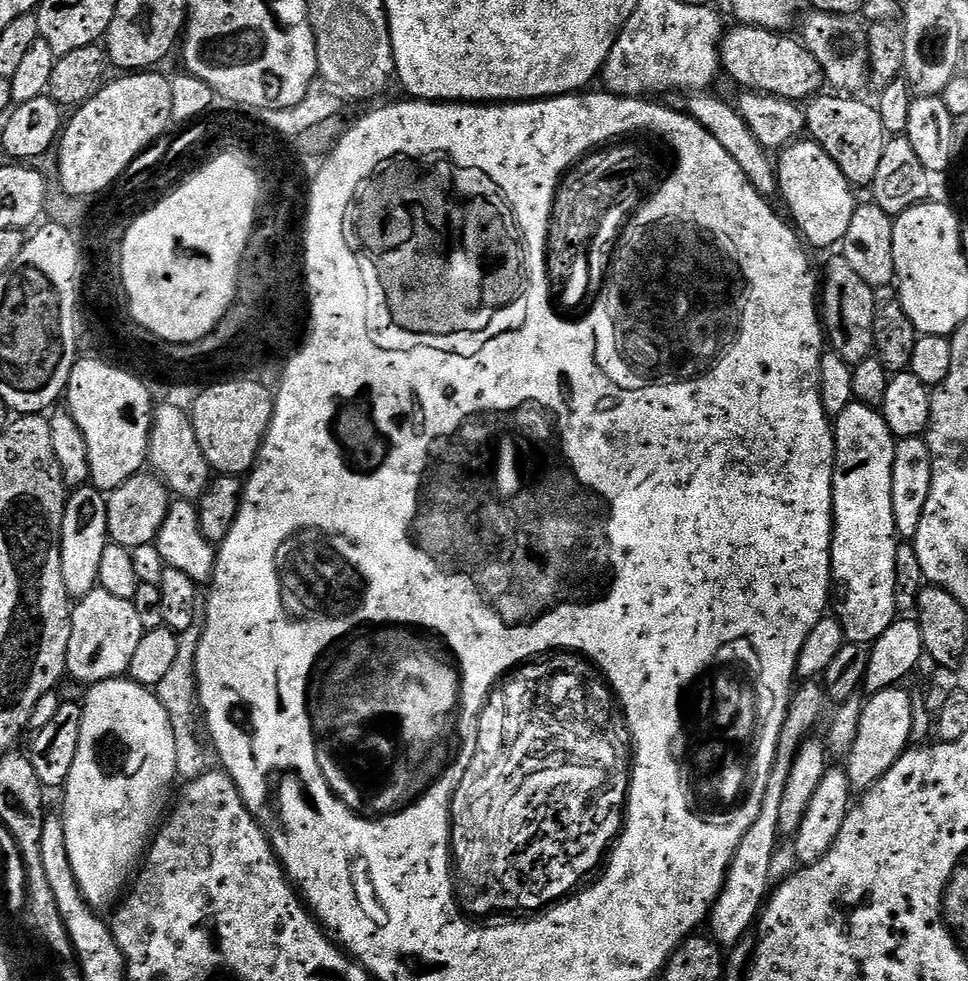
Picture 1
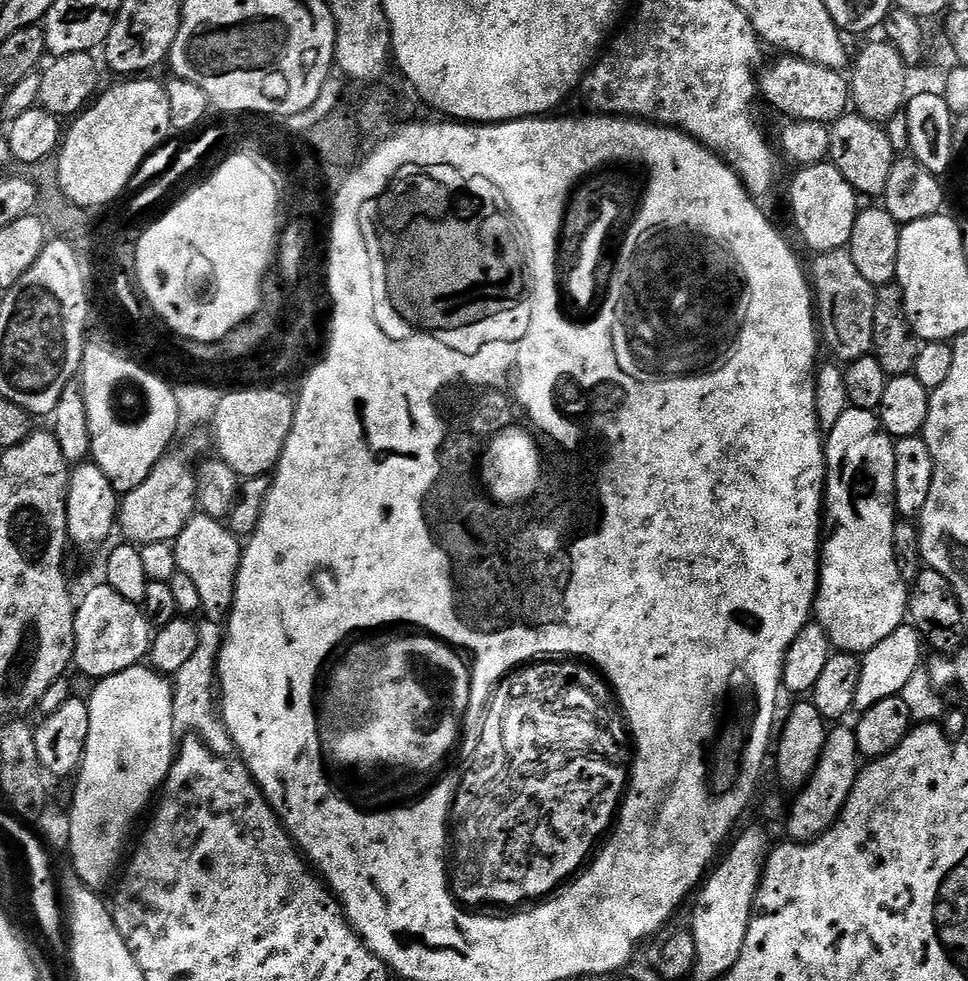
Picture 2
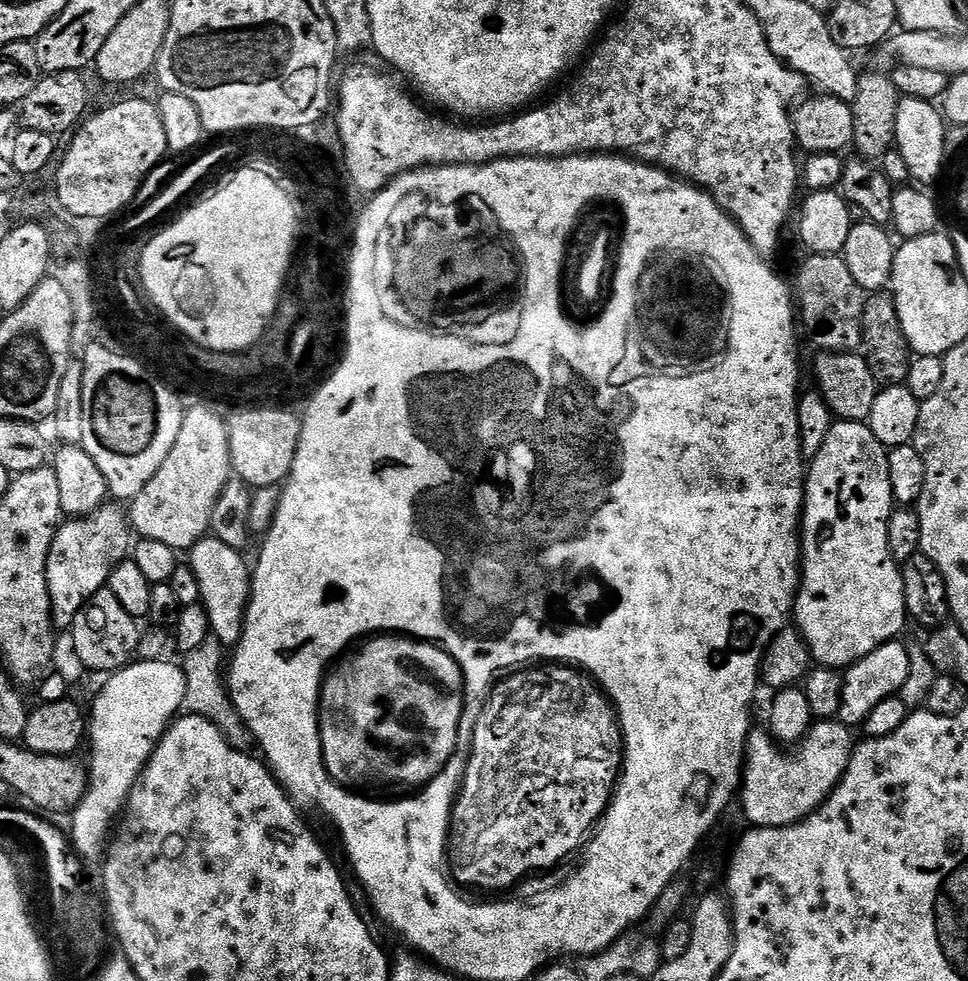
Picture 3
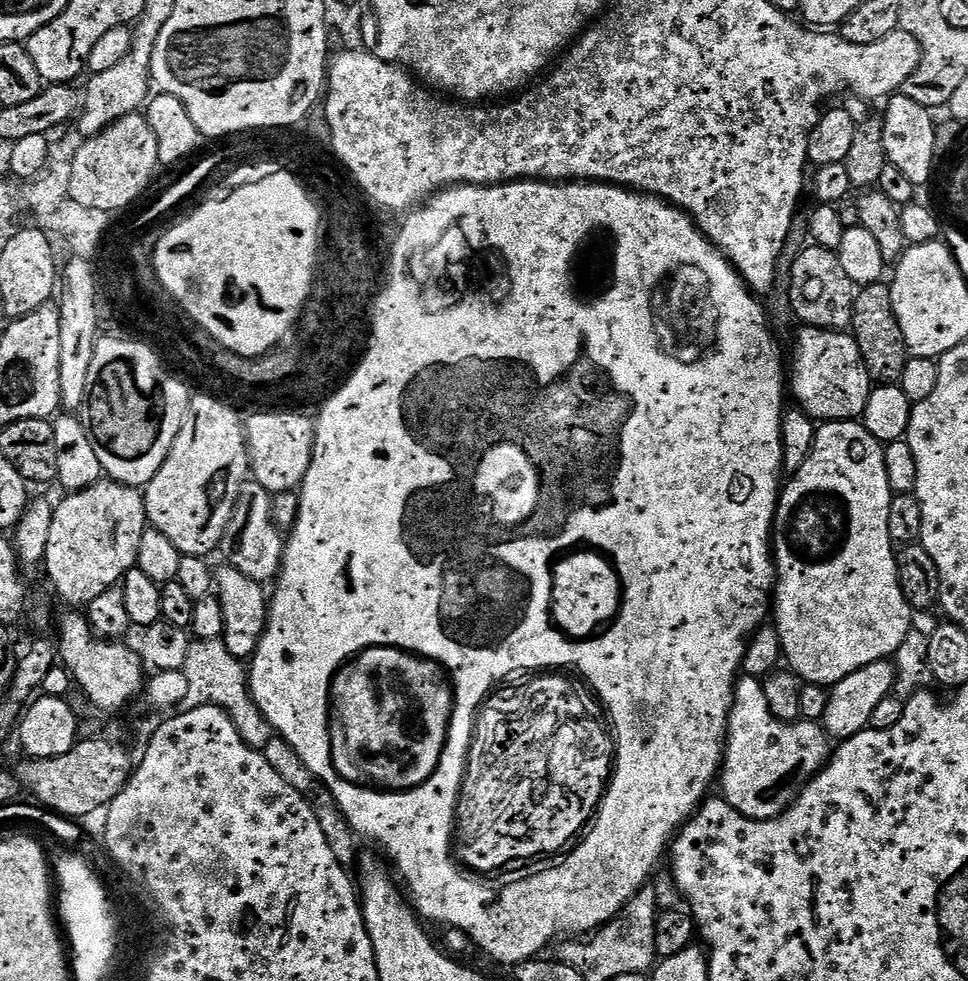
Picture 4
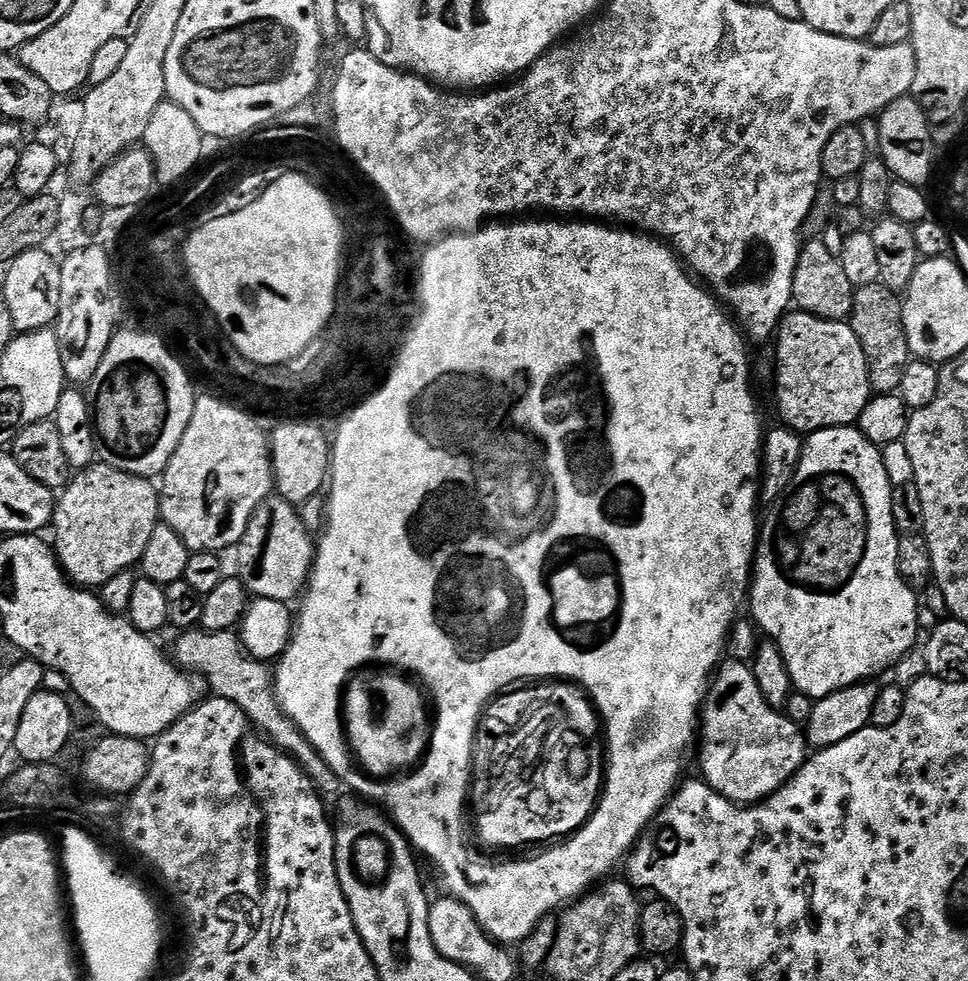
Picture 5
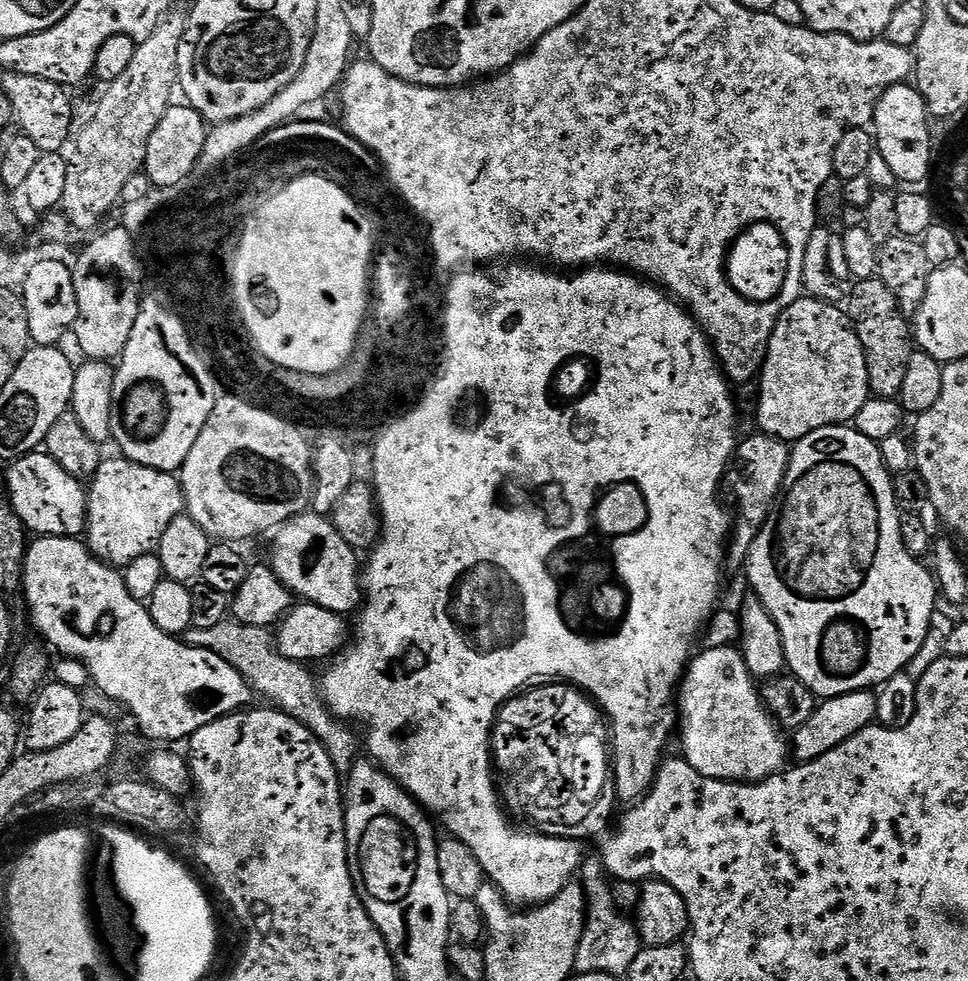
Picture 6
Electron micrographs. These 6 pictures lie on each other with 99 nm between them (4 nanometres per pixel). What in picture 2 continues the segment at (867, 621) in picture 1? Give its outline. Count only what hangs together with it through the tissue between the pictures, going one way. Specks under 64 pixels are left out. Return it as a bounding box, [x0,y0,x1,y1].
[814,407,909,654]

